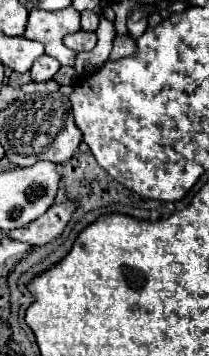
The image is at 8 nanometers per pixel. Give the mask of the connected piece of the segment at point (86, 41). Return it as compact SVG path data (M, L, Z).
M79 30L79 32L73 32L73 34L67 34L63 38L65 46L71 48L71 50L77 50L77 52L83 52L83 50L93 50L95 44L97 44L97 34L95 32L85 32L85 30Z

